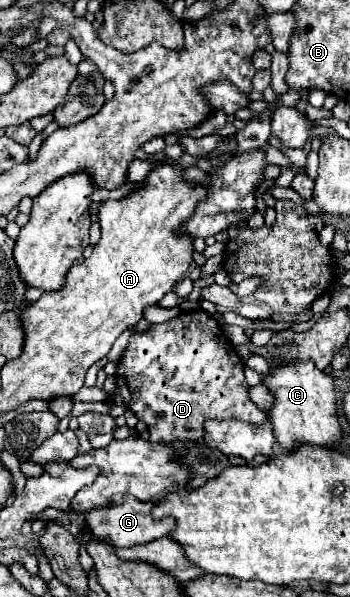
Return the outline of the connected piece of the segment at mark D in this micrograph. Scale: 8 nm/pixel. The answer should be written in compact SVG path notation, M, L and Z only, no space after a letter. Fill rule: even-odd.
M204 310L184 312L170 322L152 324L146 334L132 336L118 362L116 382L126 408L148 424L152 442L200 440L208 418L242 420L254 426L268 420L266 412L248 398L244 364L236 348Z

